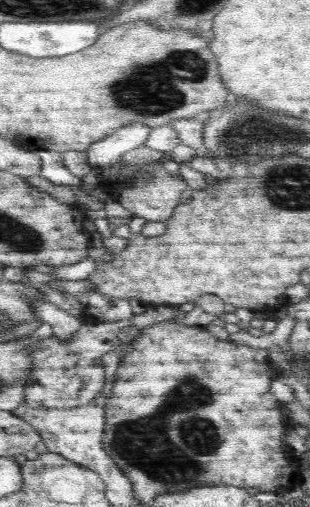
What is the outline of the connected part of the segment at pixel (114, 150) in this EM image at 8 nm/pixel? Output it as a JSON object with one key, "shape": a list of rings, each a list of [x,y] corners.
{"shape":[[[142,123],[128,124],[116,130],[104,140],[94,142],[84,150],[87,160],[93,168],[112,166],[117,163],[124,153],[143,146],[149,138],[152,127]]]}

